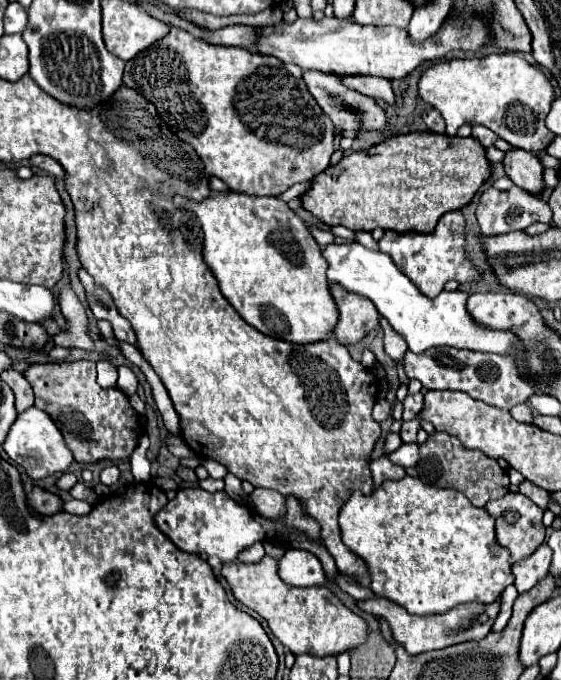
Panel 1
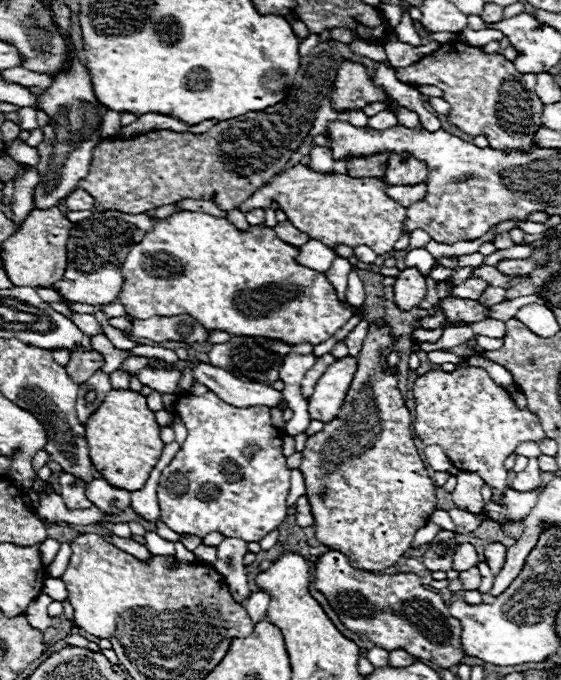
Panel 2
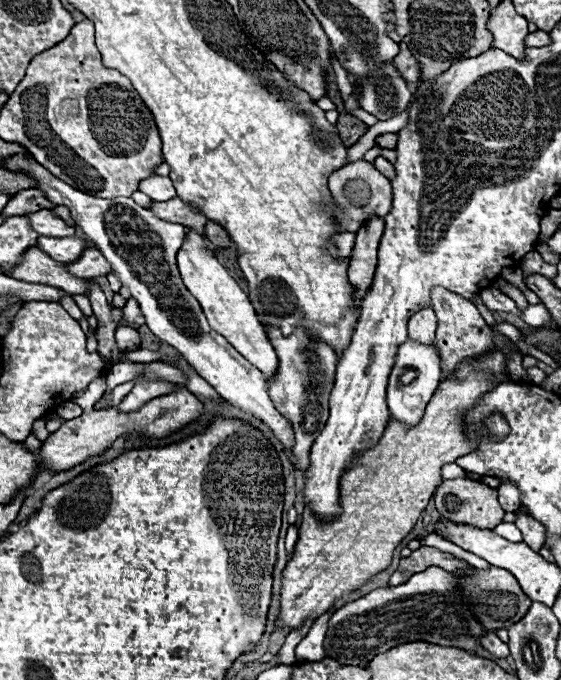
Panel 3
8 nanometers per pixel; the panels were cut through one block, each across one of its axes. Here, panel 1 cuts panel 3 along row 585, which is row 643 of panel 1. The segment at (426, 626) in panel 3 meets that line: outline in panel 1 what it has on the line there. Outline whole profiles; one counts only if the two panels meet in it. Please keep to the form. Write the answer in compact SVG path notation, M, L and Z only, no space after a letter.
M380 596L372 598L372 600L358 602L358 606L364 612L386 618L390 622L390 628L392 628L392 634L394 634L396 642L400 642L410 654L422 654L422 652L440 650L440 648L460 644L460 642L468 642L468 640L482 640L490 632L496 616L500 614L500 600L502 598L498 598L492 604L462 604L460 608L452 608L452 612L436 614L436 616L408 614L400 604L396 604L392 600L386 600L386 598L380 598Z

